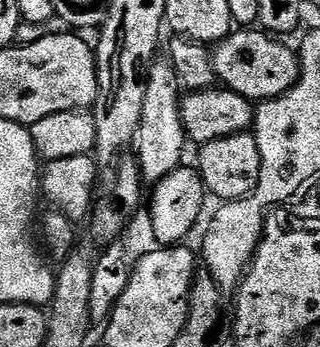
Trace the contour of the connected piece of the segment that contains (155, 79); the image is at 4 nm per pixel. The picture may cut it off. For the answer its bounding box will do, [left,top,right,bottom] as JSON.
[131,61,187,185]

